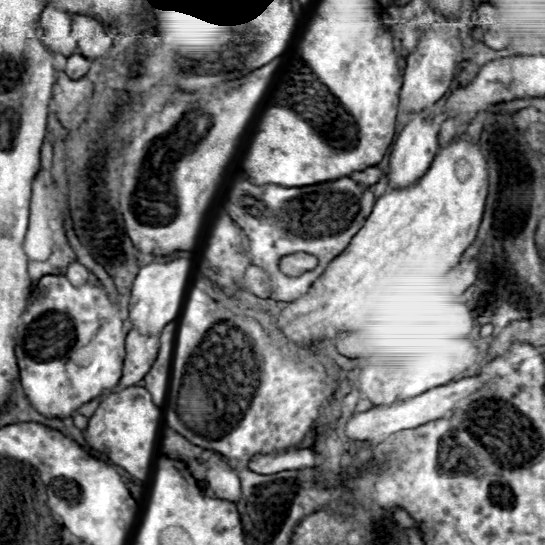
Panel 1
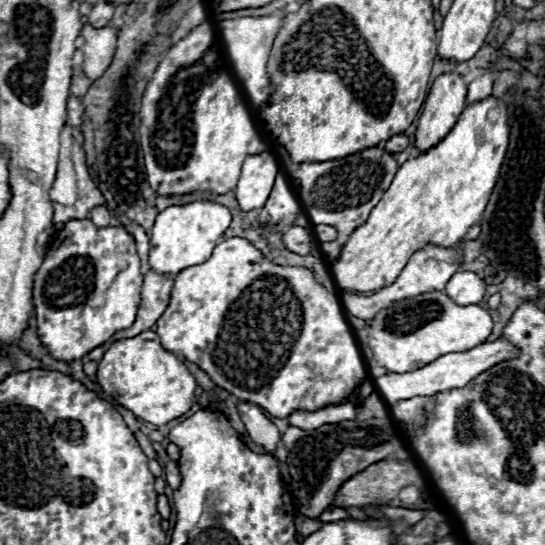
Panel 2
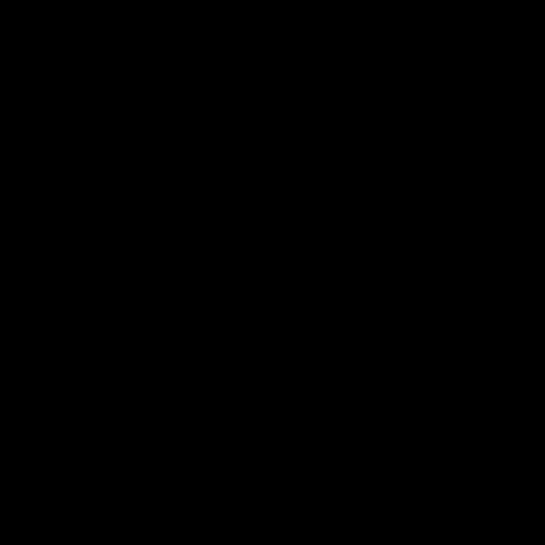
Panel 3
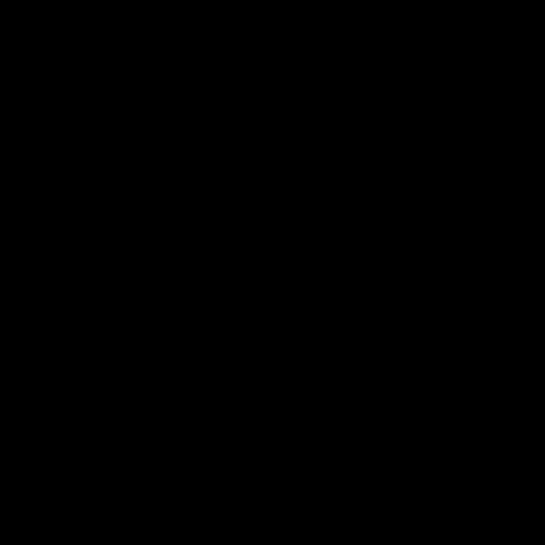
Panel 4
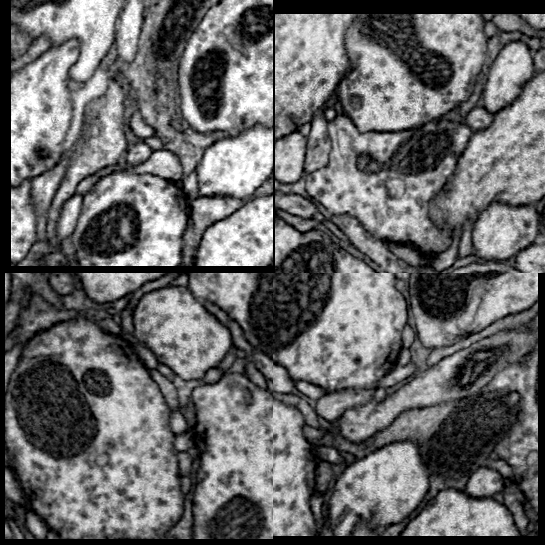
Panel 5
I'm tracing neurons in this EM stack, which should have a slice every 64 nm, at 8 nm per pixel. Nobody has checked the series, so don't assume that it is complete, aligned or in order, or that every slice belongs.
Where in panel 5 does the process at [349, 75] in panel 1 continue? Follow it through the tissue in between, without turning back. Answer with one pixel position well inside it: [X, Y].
[415, 52]

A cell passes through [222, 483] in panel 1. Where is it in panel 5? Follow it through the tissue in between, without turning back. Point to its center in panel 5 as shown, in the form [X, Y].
[277, 377]

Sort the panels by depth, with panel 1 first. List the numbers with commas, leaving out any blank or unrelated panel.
1, 2, 5

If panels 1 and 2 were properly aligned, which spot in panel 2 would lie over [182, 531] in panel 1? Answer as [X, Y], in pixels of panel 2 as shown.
[224, 486]

